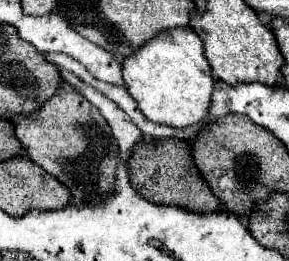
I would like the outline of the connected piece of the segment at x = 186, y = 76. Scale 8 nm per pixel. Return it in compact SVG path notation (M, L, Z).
M191 28L165 30L151 38L147 46L141 46L137 54L127 56L123 60L123 80L133 100L151 122L177 128L203 120L215 82L211 66L203 56L203 42Z

